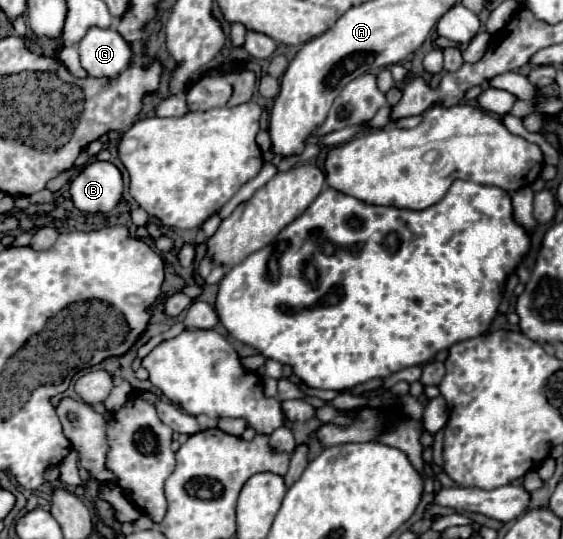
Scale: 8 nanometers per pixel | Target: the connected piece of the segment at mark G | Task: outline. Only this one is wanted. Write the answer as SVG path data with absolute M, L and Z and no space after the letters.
M92 28L78 44L82 68L96 78L112 78L128 68L132 46L114 28Z

